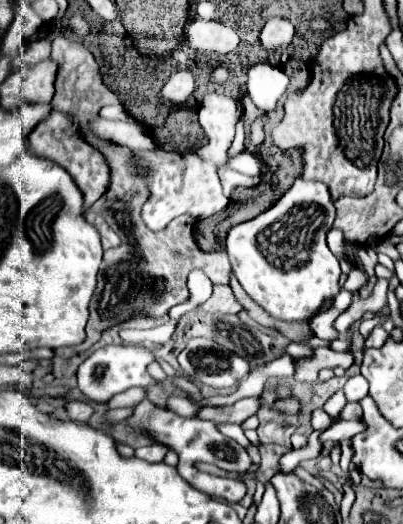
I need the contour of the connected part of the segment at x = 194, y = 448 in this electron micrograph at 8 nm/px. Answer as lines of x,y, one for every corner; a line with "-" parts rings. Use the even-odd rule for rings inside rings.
141,400
137,406
135,406
135,414
129,418
129,422
139,428
141,432
145,434
151,434
159,444
165,444
169,446
171,450
175,450
179,454
179,464
177,464
177,470
179,474
195,488
201,488
203,492
211,494
213,496
213,476
211,474
203,474
199,472
193,464
195,462
209,462
209,464
215,464
219,466
221,470
225,472
247,472
253,462
247,454
247,450
237,444
235,440
223,436
215,422
213,420
197,420
197,418
183,418
175,412
169,412
165,408
157,408
153,406
149,400
-
227,442
229,442
229,450
227,450

